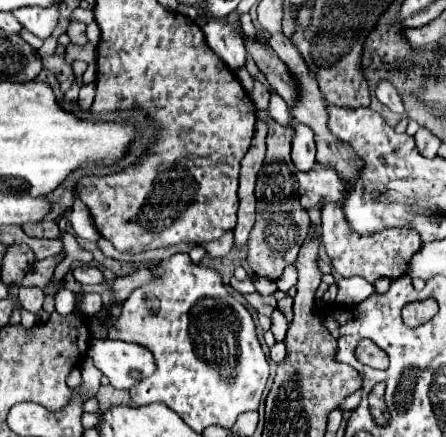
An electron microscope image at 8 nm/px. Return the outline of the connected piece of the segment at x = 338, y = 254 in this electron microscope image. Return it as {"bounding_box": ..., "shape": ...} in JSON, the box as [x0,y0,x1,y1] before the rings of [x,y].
{"bounding_box":[321,205,421,283],"shape":[[[327,205],[321,211],[321,240],[325,251],[331,259],[331,267],[341,277],[363,277],[365,281],[373,283],[379,277],[401,277],[407,271],[407,263],[415,251],[421,247],[419,233],[413,229],[385,229],[377,235],[363,237],[351,231],[345,223],[343,211],[339,205]]]}

